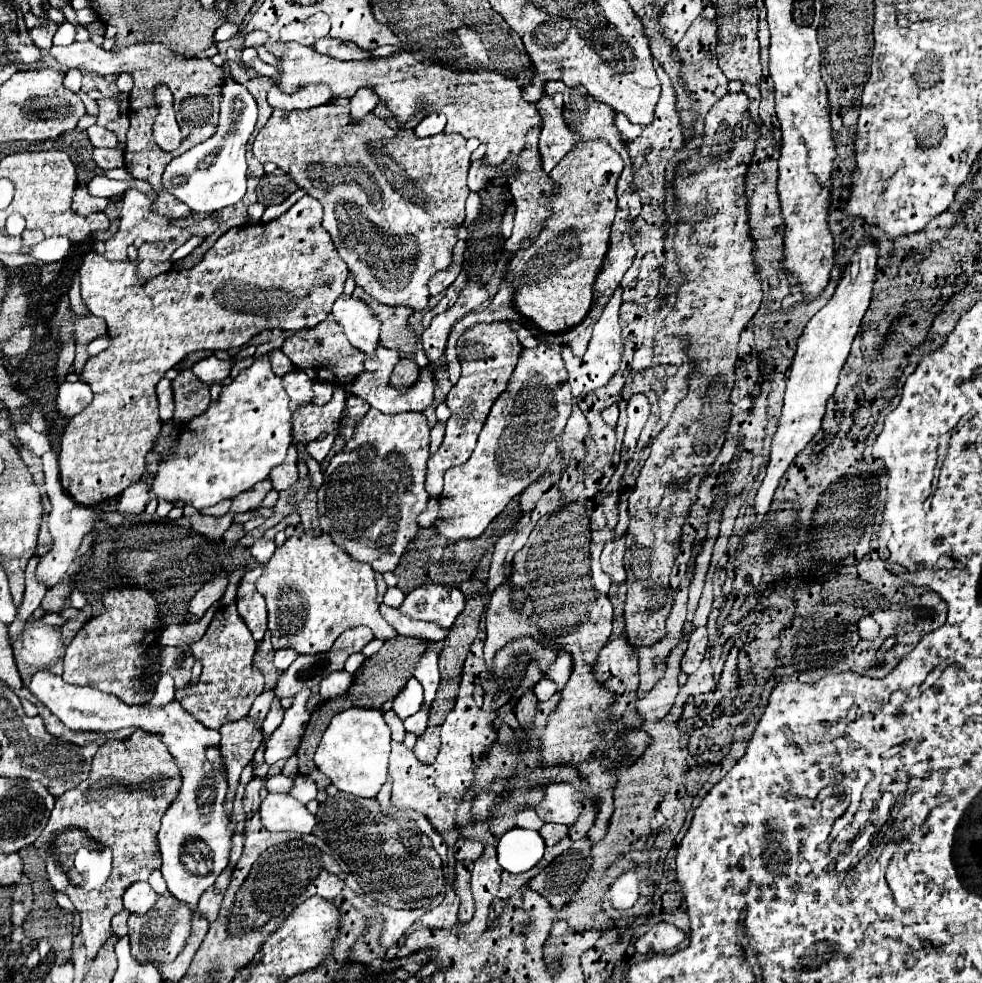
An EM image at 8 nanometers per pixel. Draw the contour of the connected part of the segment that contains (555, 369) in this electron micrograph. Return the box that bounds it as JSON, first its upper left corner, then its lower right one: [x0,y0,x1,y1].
[435,343,573,541]

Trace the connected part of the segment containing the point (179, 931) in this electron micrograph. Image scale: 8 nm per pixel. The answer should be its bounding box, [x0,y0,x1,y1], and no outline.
[129,895,193,963]

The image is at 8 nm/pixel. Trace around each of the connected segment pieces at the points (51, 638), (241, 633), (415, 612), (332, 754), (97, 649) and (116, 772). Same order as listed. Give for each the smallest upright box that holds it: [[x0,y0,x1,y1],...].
[[13,623,63,687],[175,605,263,729],[399,585,465,629],[315,707,391,797],[63,589,159,703],[35,729,181,963]]

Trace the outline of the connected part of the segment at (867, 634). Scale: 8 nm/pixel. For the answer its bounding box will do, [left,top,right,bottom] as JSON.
[855,617,879,641]

